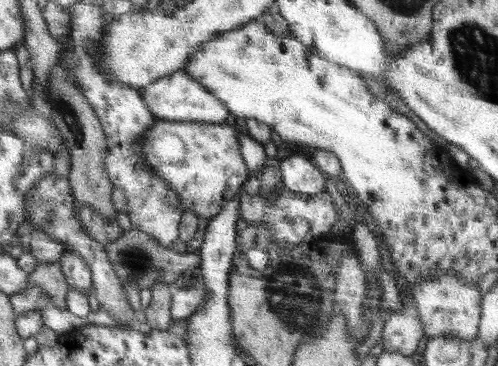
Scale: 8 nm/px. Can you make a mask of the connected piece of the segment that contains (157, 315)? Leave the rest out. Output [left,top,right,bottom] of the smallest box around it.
[144,279,172,333]

